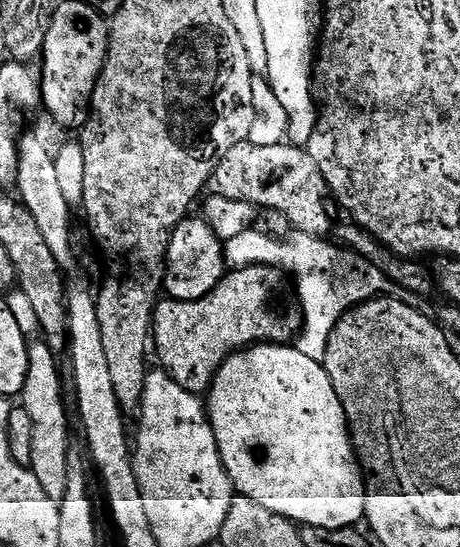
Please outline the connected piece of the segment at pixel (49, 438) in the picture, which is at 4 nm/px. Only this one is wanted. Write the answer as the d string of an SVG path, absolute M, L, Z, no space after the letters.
M44 341L29 344L26 353L26 380L20 389L20 406L31 418L28 434L30 441L29 470L33 471L36 481L51 501L59 501L64 495L65 481L68 477L66 460L69 458L68 435L66 425L67 410L63 404L62 380L58 375L59 360L49 351Z

